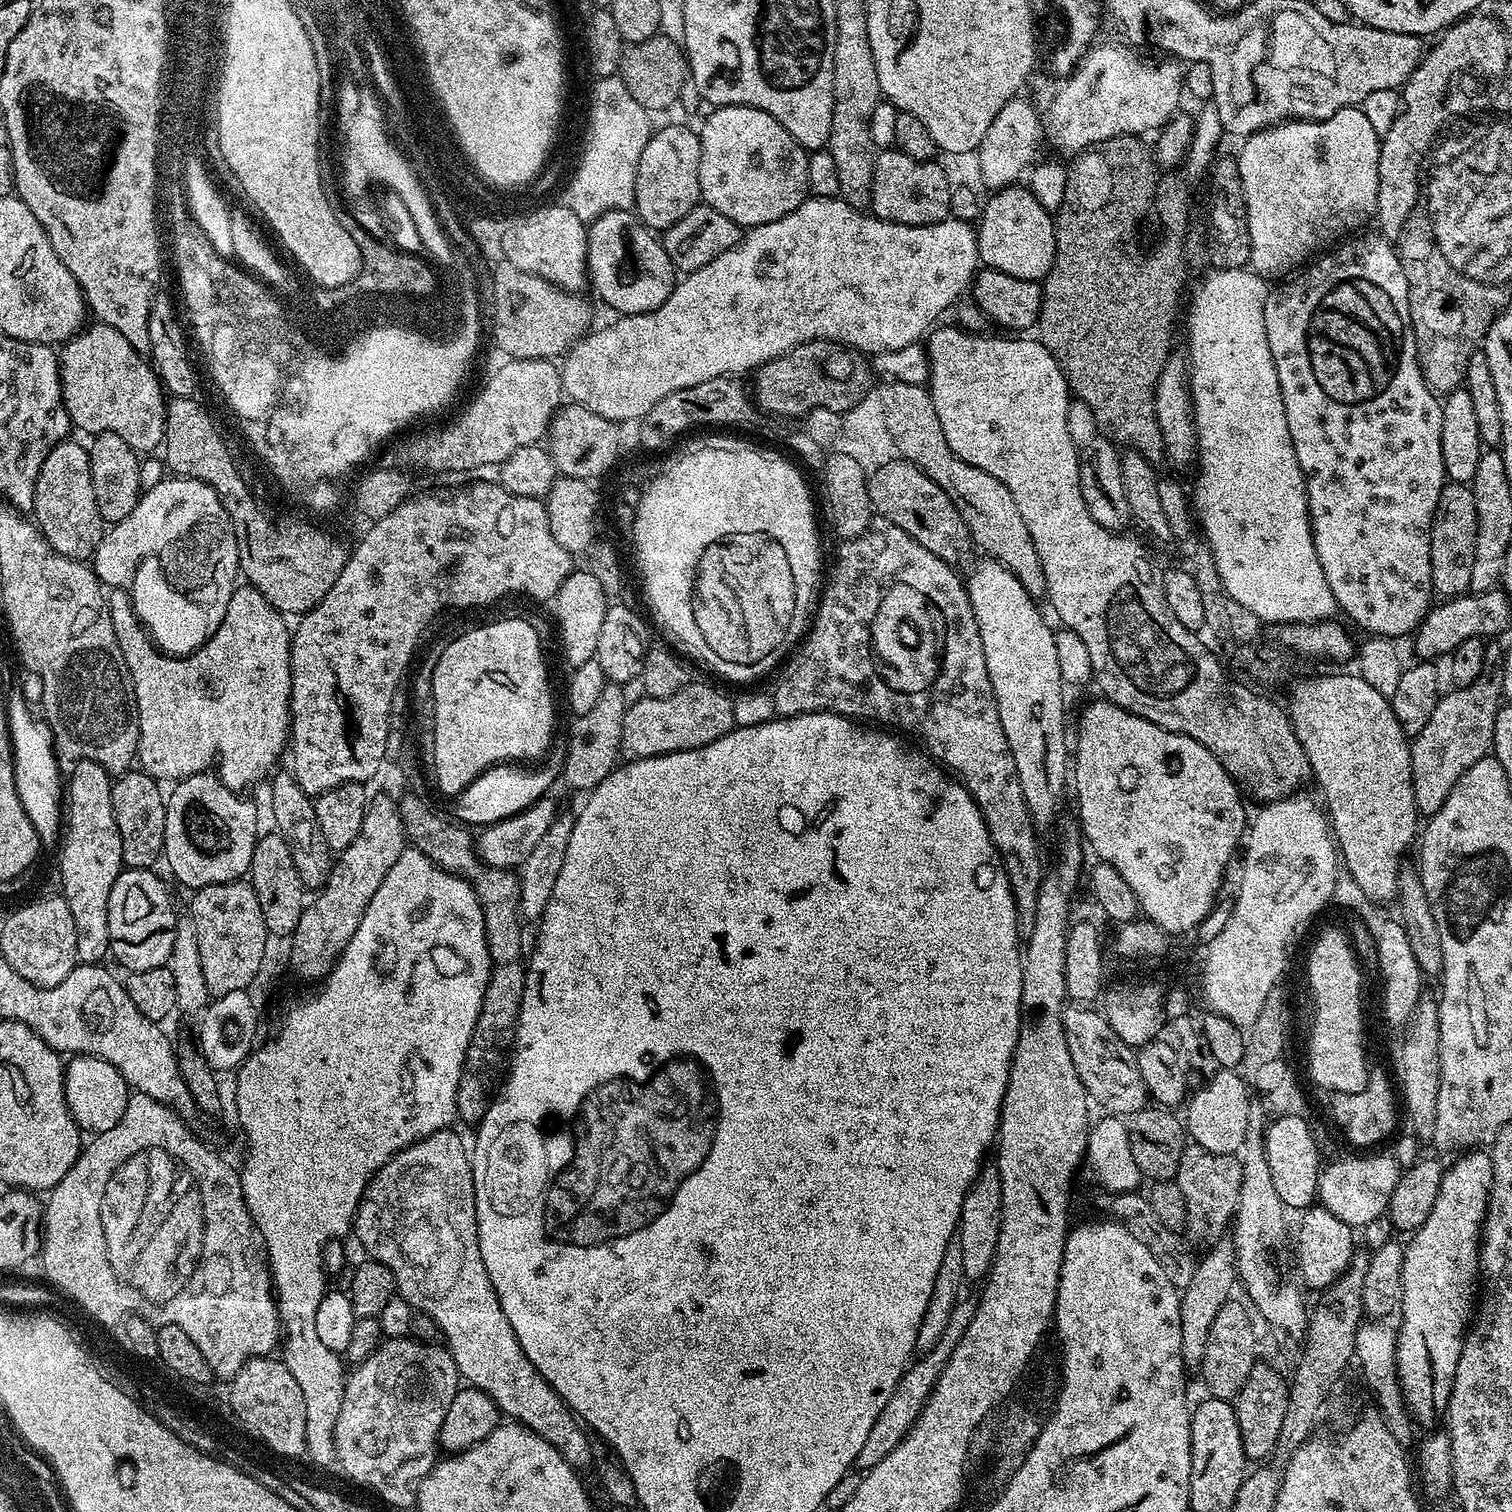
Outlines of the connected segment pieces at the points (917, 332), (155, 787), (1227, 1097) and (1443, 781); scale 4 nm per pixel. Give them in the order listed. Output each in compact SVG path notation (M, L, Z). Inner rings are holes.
M818 196L809 198L801 202L801 204L794 210L790 210L790 214L786 214L786 218L778 218L774 222L766 222L760 224L757 228L749 228L741 235L740 240L734 246L730 246L730 250L726 250L726 254L718 254L718 258L714 258L714 262L706 262L706 266L702 266L698 270L687 273L677 283L676 289L670 294L670 298L666 298L666 302L662 302L662 306L658 306L658 310L650 310L646 314L634 314L633 316L620 316L616 318L613 324L608 324L605 328L597 327L595 330L589 331L587 334L580 337L567 352L564 353L562 359L559 361L558 367L561 378L561 386L563 388L563 395L567 397L571 403L581 404L586 410L593 411L594 414L602 415L603 418L612 420L626 420L636 419L646 415L654 406L654 402L662 402L662 398L666 398L666 394L670 394L674 390L682 390L686 386L698 386L698 382L710 382L710 378L718 378L719 376L732 376L733 374L740 374L736 372L748 372L760 368L766 362L770 362L774 358L778 358L782 354L786 354L790 350L794 350L798 346L802 346L811 340L834 340L838 344L846 344L849 348L855 348L857 352L865 354L879 354L882 352L889 352L890 350L902 350L902 346L910 346L911 344L923 341L927 337L930 329L937 323L936 320L960 295L969 291L970 285L978 271L980 264L980 255L978 254L978 242L976 241L976 228L973 227L969 221L946 219L939 220L937 224L899 224L893 220L881 220L875 214L869 214L867 211L855 208L846 203L845 200L839 199L835 196Z
M129 770L121 772L113 779L112 782L112 805L114 806L114 822L118 826L118 838L122 838L122 862L125 869L130 868L147 868L149 870L155 869L157 866L156 859L159 861L164 854L164 839L166 838L166 796L162 791L160 793L161 785L149 772L143 770Z
M1216 1070L1214 1072L1216 1073L1202 1088L1197 1092L1195 1089L1191 1093L1187 1101L1186 1132L1191 1143L1202 1146L1202 1150L1210 1150L1210 1154L1236 1154L1239 1153L1242 1142L1246 1138L1250 1089L1244 1083L1243 1075L1239 1071Z
M1496 642L1489 643L1482 658L1482 674L1466 686L1445 691L1438 706L1434 706L1434 714L1430 714L1430 722L1422 726L1417 736L1411 737L1410 770L1416 811L1421 817L1438 814L1450 790L1454 790L1454 782L1458 782L1474 762L1489 755L1496 715L1504 699L1504 654L1503 647L1499 648Z

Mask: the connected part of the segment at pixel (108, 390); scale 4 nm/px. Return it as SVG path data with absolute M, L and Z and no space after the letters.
M92 322L83 330L76 333L71 340L65 340L58 352L60 358L60 366L62 369L62 379L64 382L64 403L68 406L68 417L72 419L73 425L77 429L88 432L87 434L99 434L101 432L113 432L118 434L118 438L122 438L126 442L126 446L130 446L138 454L152 454L152 452L161 447L164 442L164 427L166 426L166 391L159 377L156 375L156 369L141 353L134 350L134 346L130 346L130 342L126 342L126 338L122 338L122 334L118 334L118 330L114 330L110 326L99 322Z

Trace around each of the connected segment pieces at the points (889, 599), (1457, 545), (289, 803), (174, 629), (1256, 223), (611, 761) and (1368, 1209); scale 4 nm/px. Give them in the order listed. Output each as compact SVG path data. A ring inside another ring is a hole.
M883 518L877 519L872 527L865 530L858 538L843 541L839 546L841 548L836 552L832 573L829 576L827 573L826 583L823 585L822 595L819 597L818 607L814 612L814 619L811 621L802 643L795 649L794 654L787 657L786 663L779 669L781 672L780 677L776 680L776 689L771 689L770 695L776 707L776 716L836 712L839 716L846 716L857 722L875 722L880 726L891 726L893 729L901 728L901 730L896 730L917 736L921 740L919 743L926 749L927 755L943 765L949 773L954 774L974 798L974 802L986 822L986 830L990 830L990 838L998 850L1000 861L1004 863L1006 878L1010 882L1010 890L1014 894L1016 931L1019 939L1027 942L1034 931L1034 914L1038 914L1038 890L1044 881L1046 868L1045 865L1040 865L1040 844L1036 841L1038 830L1032 824L1030 810L1026 806L1026 798L1022 798L1022 782L1018 782L1018 770L1014 770L1014 754L1010 754L1006 734L1002 734L1002 722L998 718L998 706L994 698L994 690L990 686L990 674L986 674L986 654L982 654L982 638L978 634L978 622L974 618L974 610L970 606L965 581L962 576L956 573L957 569L953 565L934 554L930 554L930 550L926 550L926 546L914 542L914 538L910 538L910 534L906 534L906 530L902 530L897 524L891 524L890 521Z
M1445 483L1438 494L1430 530L1430 574L1437 597L1463 596L1470 589L1470 570L1474 566L1474 542L1478 539L1478 510L1468 484Z
M291 771L279 772L271 777L267 785L268 804L272 807L273 818L276 819L275 831L284 839L286 846L290 846L294 866L298 866L298 878L302 878L305 889L319 890L323 888L334 863L332 847L326 842L326 838L322 838L313 797L307 796L302 786L298 786Z
M147 556L140 561L128 590L132 608L147 630L153 643L167 655L183 656L196 652L211 635L212 625L203 609L186 598L165 576L163 561L157 556Z
M1357 106L1338 110L1338 114L1325 120L1285 120L1283 124L1255 132L1241 143L1244 145L1238 151L1238 163L1246 202L1247 259L1252 260L1251 271L1265 278L1287 277L1309 259L1307 256L1316 247L1327 249L1335 245L1341 238L1352 234L1347 232L1362 227L1375 217L1381 139L1381 133L1370 126L1370 118L1366 118L1363 107Z
M608 682L594 707L573 719L572 729L568 732L568 749L564 752L564 772L562 768L562 780L570 787L584 788L583 790L597 788L617 767L622 756L622 722L628 706L626 698L622 698L620 685Z
M1388 1154L1372 1158L1344 1158L1323 1167L1317 1197L1321 1207L1330 1210L1339 1221L1353 1228L1362 1228L1387 1211L1400 1174L1401 1169Z

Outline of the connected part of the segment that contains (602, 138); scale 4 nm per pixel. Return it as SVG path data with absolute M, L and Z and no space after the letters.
M619 75L601 76L592 88L592 117L586 128L590 132L588 144L582 148L575 165L579 175L571 186L566 206L585 222L598 219L614 210L629 211L635 205L634 186L642 150L654 131L653 117L626 90Z

